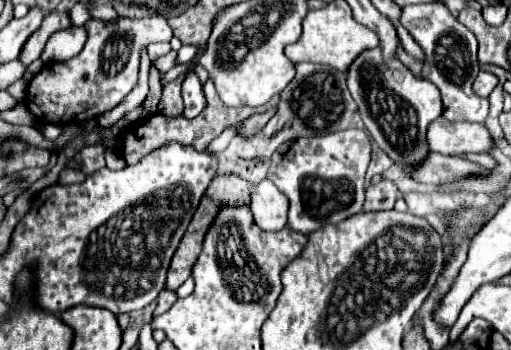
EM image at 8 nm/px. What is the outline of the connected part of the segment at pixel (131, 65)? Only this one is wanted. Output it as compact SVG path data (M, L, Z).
M165 17L119 19L117 23L91 19L85 27L89 39L83 51L69 61L43 67L29 83L27 107L43 123L85 123L111 111L137 85L141 47L173 37Z

